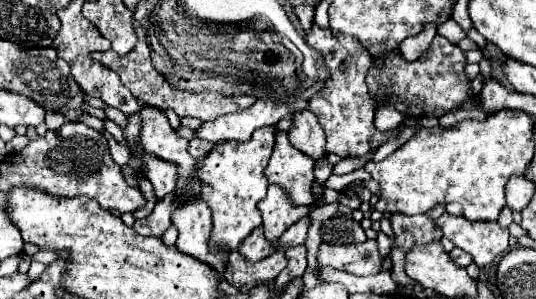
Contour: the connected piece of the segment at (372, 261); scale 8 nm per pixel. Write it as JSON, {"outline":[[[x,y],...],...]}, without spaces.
{"outline":[[[366,239],[364,243],[346,243],[346,245],[328,245],[322,243],[318,251],[320,265],[332,265],[340,271],[354,275],[374,275],[380,269],[380,253],[376,239]]]}

